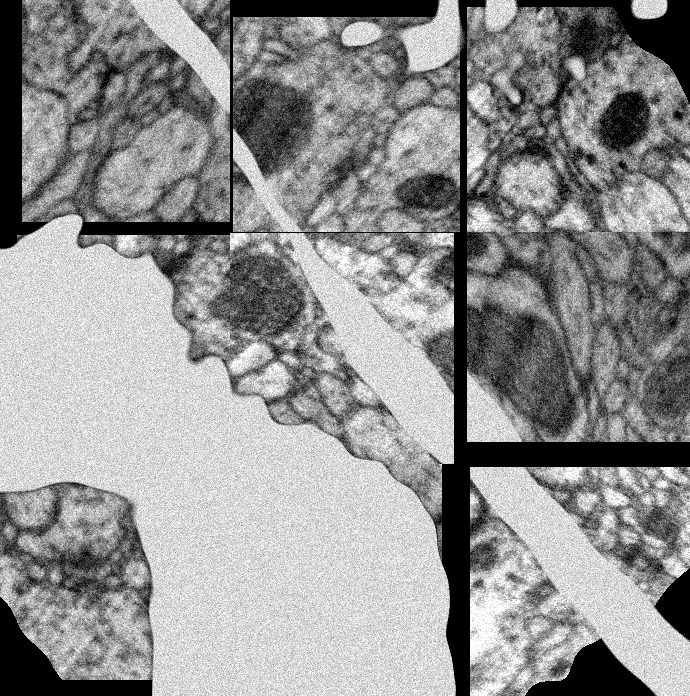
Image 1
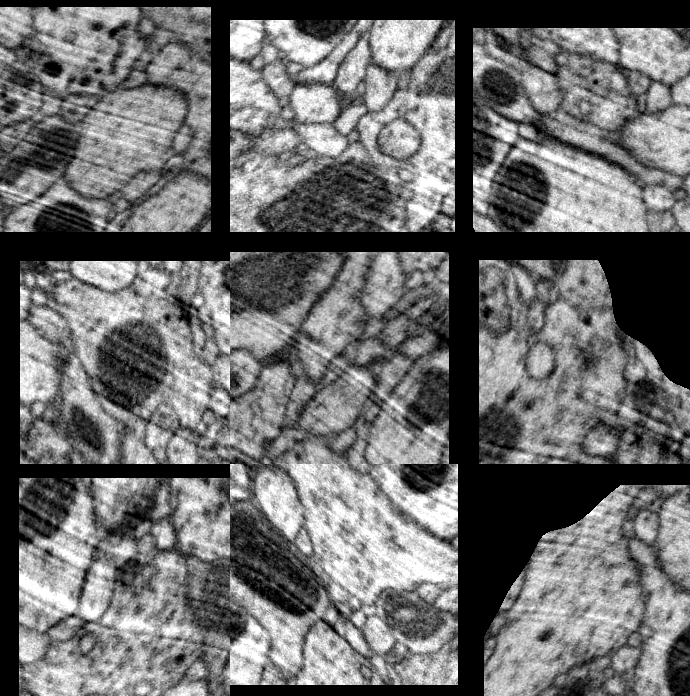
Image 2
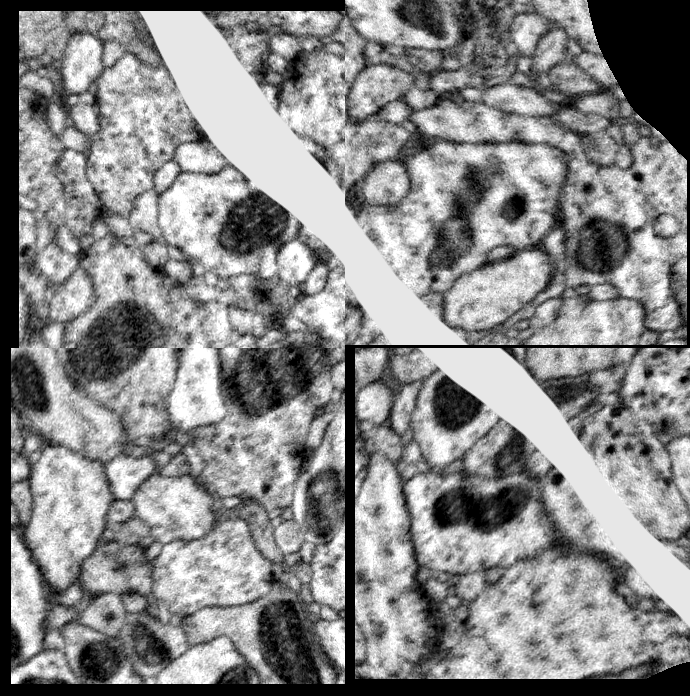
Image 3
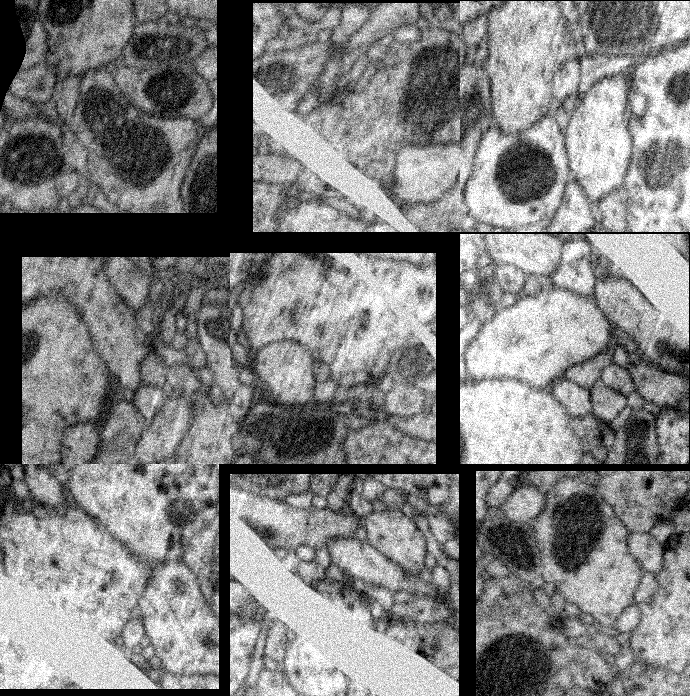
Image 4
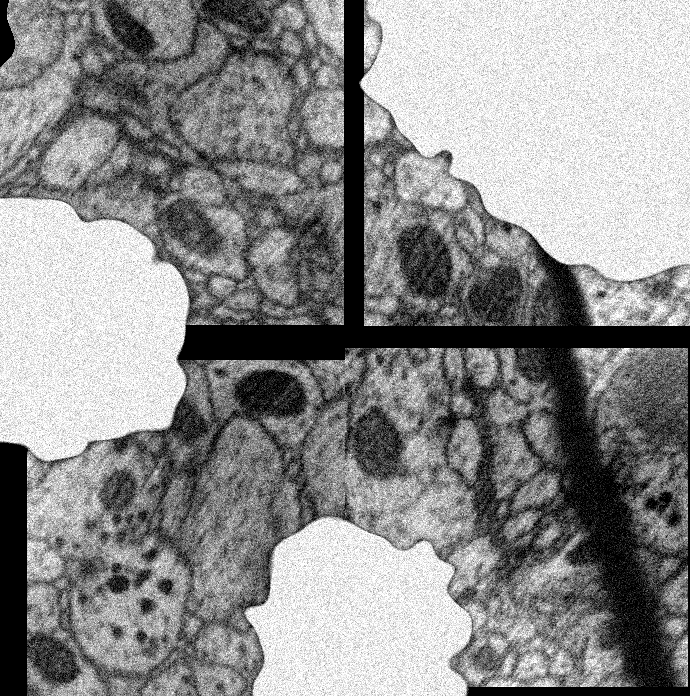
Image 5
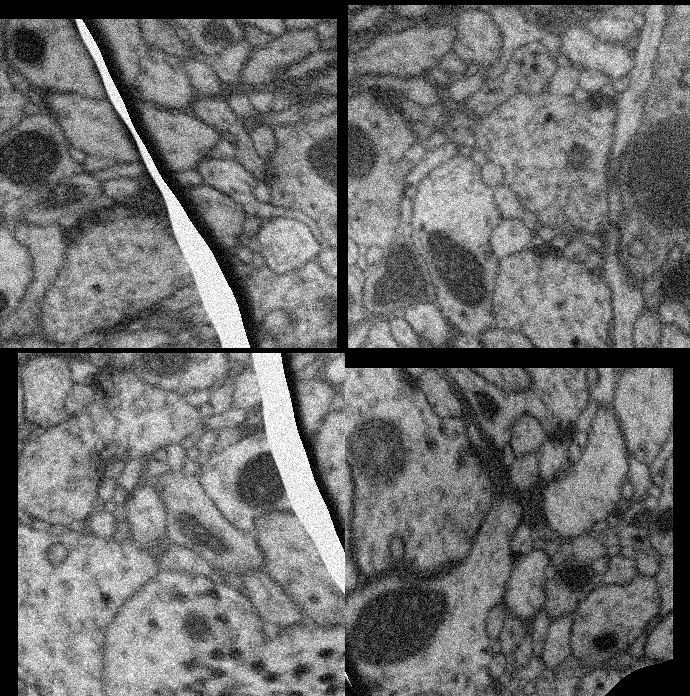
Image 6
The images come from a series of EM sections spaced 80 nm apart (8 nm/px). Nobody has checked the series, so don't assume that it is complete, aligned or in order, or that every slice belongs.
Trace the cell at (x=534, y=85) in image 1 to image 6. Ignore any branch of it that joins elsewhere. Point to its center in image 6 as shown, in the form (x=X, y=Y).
(x=557, y=150)

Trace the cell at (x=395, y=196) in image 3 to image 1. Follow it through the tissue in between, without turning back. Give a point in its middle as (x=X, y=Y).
(x=474, y=247)

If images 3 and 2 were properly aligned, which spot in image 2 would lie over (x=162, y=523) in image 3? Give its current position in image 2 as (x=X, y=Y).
(x=642, y=61)

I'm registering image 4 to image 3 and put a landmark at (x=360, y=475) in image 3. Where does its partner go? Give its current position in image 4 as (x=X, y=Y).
(x=290, y=39)

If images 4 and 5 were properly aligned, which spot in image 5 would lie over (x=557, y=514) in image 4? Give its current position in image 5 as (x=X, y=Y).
(x=519, y=355)

